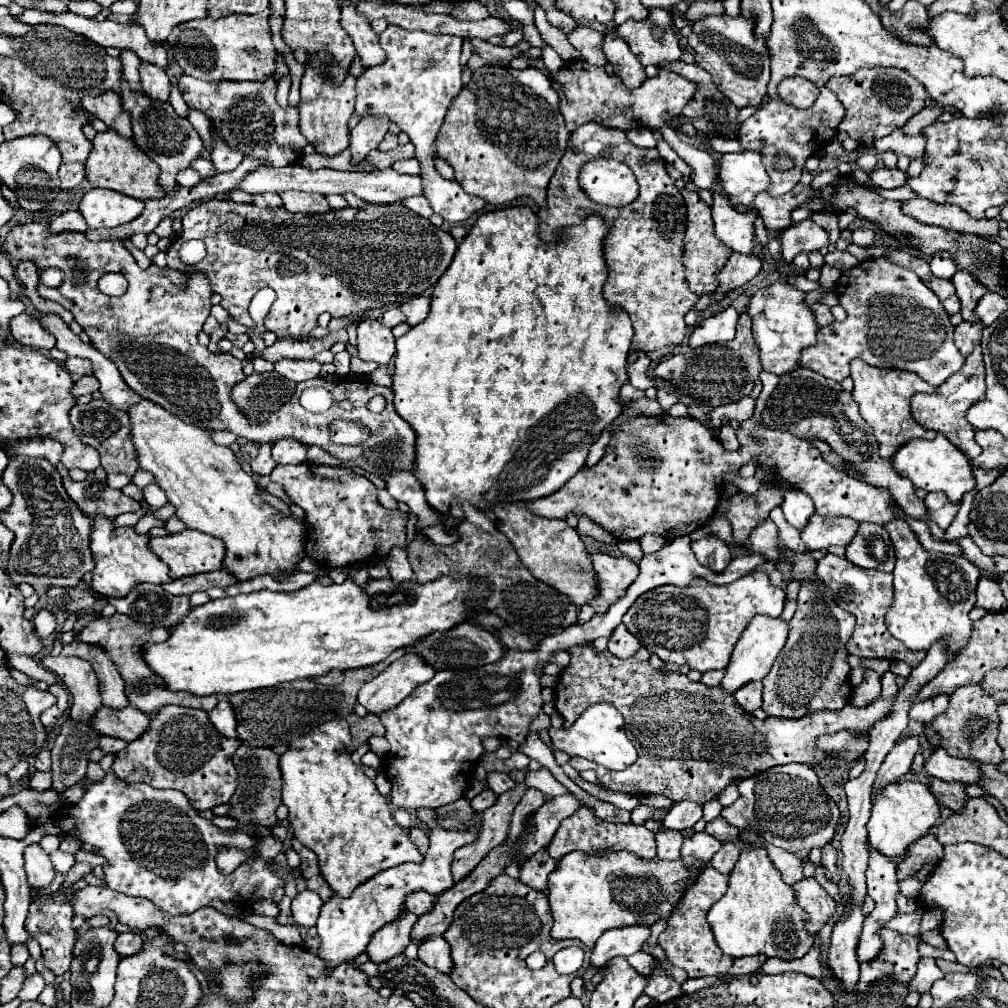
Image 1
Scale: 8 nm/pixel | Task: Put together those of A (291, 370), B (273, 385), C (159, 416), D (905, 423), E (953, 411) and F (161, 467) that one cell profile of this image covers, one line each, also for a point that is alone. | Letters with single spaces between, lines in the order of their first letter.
A
B
C F
D
E

